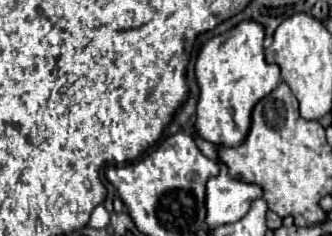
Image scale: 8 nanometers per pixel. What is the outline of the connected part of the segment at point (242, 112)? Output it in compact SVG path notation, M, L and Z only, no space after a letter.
M242 21L224 35L206 41L198 53L196 81L200 85L196 133L218 147L238 147L250 131L254 105L280 83L278 65L268 65L264 59L264 27Z

